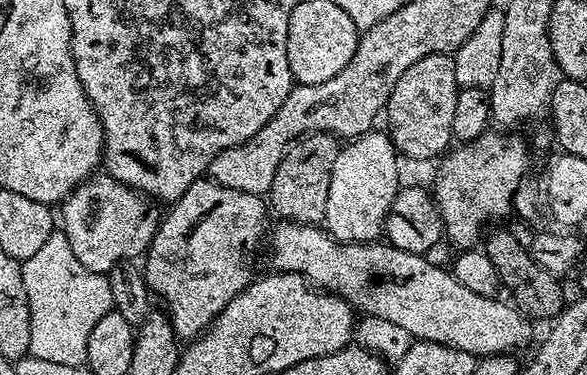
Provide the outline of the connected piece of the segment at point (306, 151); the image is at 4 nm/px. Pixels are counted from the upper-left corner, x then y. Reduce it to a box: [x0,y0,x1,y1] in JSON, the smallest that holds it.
[269,134,340,226]

